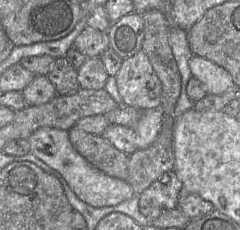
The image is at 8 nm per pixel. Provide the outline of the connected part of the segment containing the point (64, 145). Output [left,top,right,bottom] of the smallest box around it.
[28,128,136,207]

